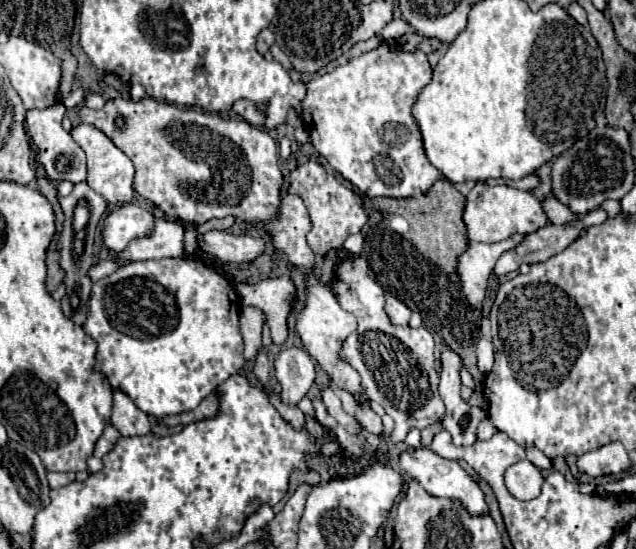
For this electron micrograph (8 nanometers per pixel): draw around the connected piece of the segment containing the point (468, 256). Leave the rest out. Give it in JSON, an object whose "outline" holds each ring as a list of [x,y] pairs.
{"outline":[[[515,234],[503,242],[495,244],[469,244],[467,250],[459,256],[457,276],[461,280],[461,294],[467,298],[471,308],[477,308],[485,298],[485,284],[503,252],[517,248],[523,242],[525,234]]]}

